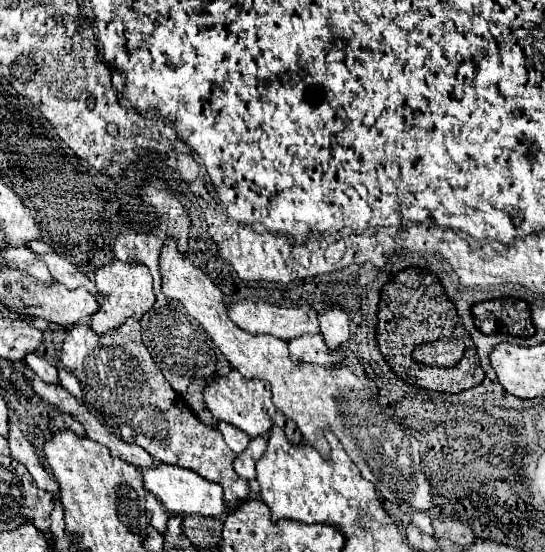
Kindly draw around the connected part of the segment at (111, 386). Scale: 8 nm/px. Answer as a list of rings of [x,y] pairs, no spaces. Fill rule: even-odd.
[[[128,320],[106,334],[94,334],[88,324],[74,326],[62,346],[62,364],[76,374],[84,388],[84,402],[116,420],[124,442],[142,446],[154,460],[194,470],[202,478],[224,488],[224,502],[234,504],[250,494],[248,480],[240,478],[232,462],[236,454],[228,450],[218,428],[202,424],[176,394],[162,370],[154,364],[142,344],[140,324]]]

